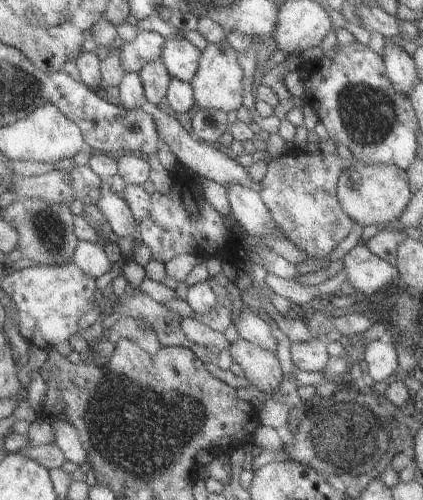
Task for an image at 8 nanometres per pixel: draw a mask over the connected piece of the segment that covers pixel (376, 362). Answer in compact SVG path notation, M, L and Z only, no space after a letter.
M382 340L369 341L365 345L364 364L367 374L373 378L373 382L389 379L398 367L398 356L396 348L391 341Z

